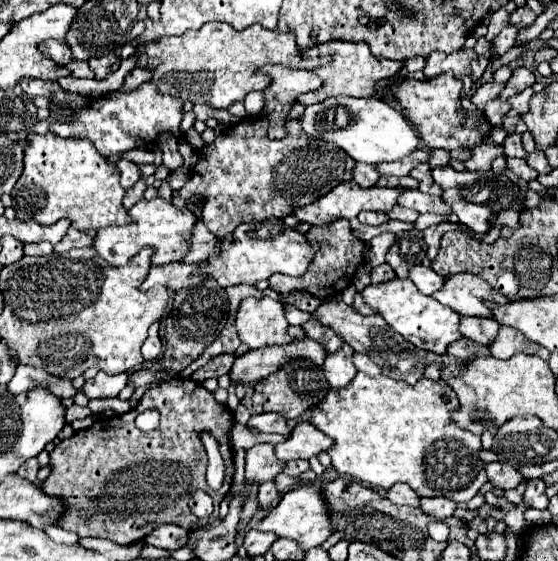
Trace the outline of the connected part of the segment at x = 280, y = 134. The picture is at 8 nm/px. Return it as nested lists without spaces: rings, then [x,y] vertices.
[[[264,66],[256,73],[272,76],[270,88],[266,94],[266,106],[262,114],[270,116],[270,138],[284,138],[286,136],[286,120],[290,108],[296,104],[298,96],[304,92],[314,92],[324,86],[324,82],[308,70],[294,70],[286,66]]]

